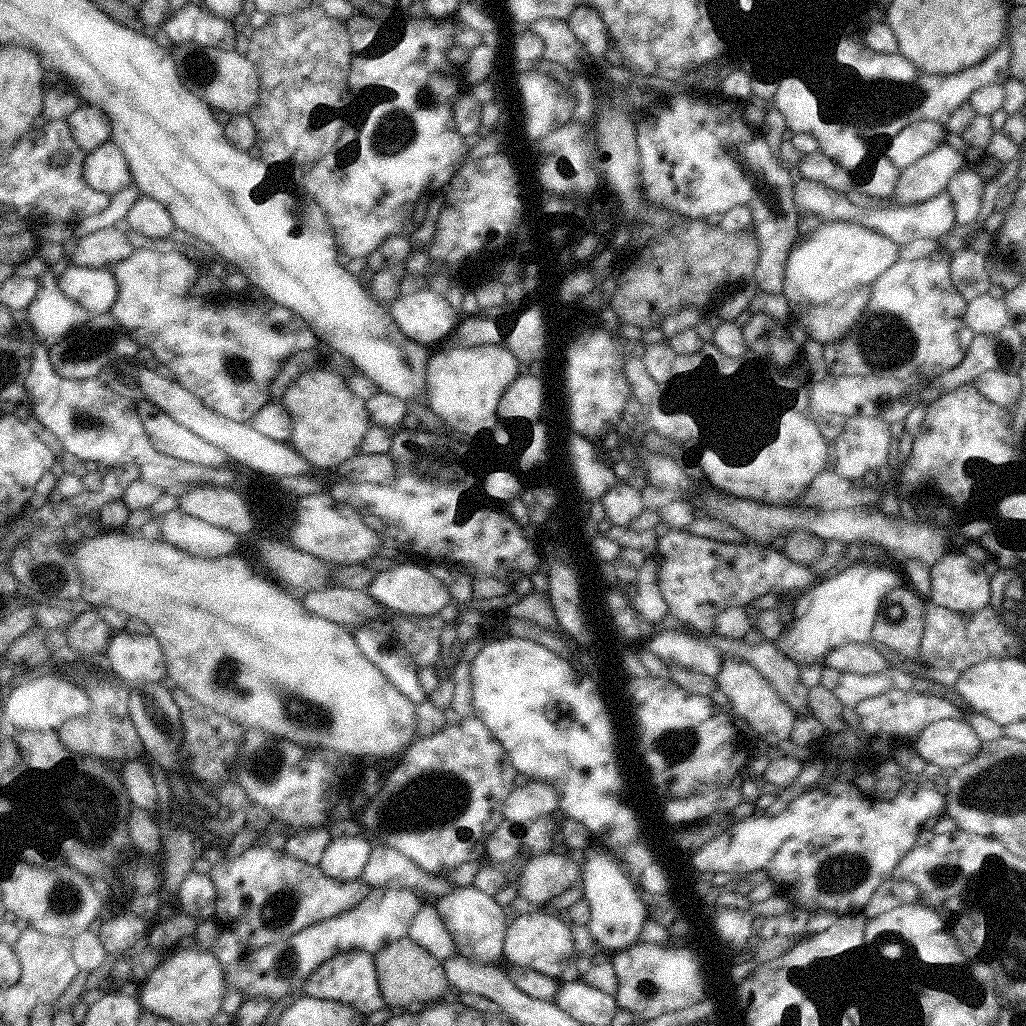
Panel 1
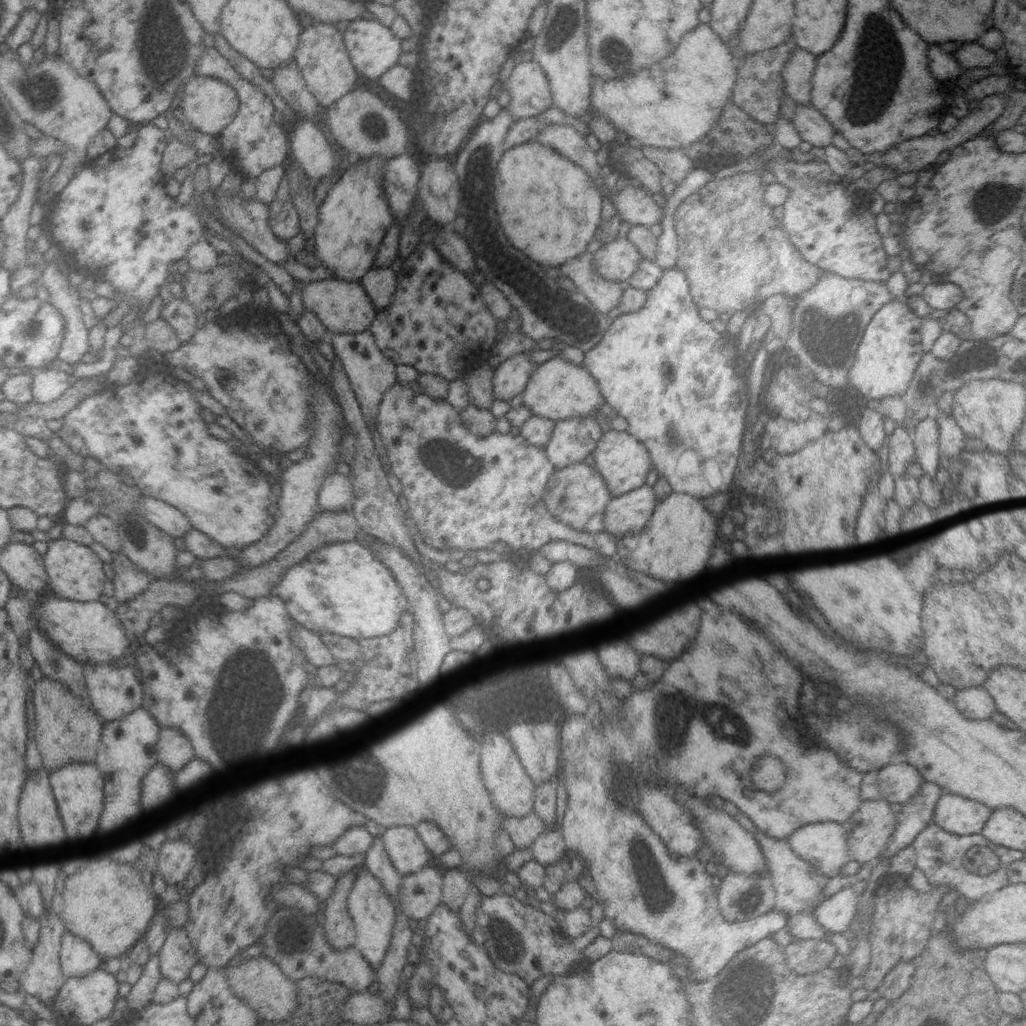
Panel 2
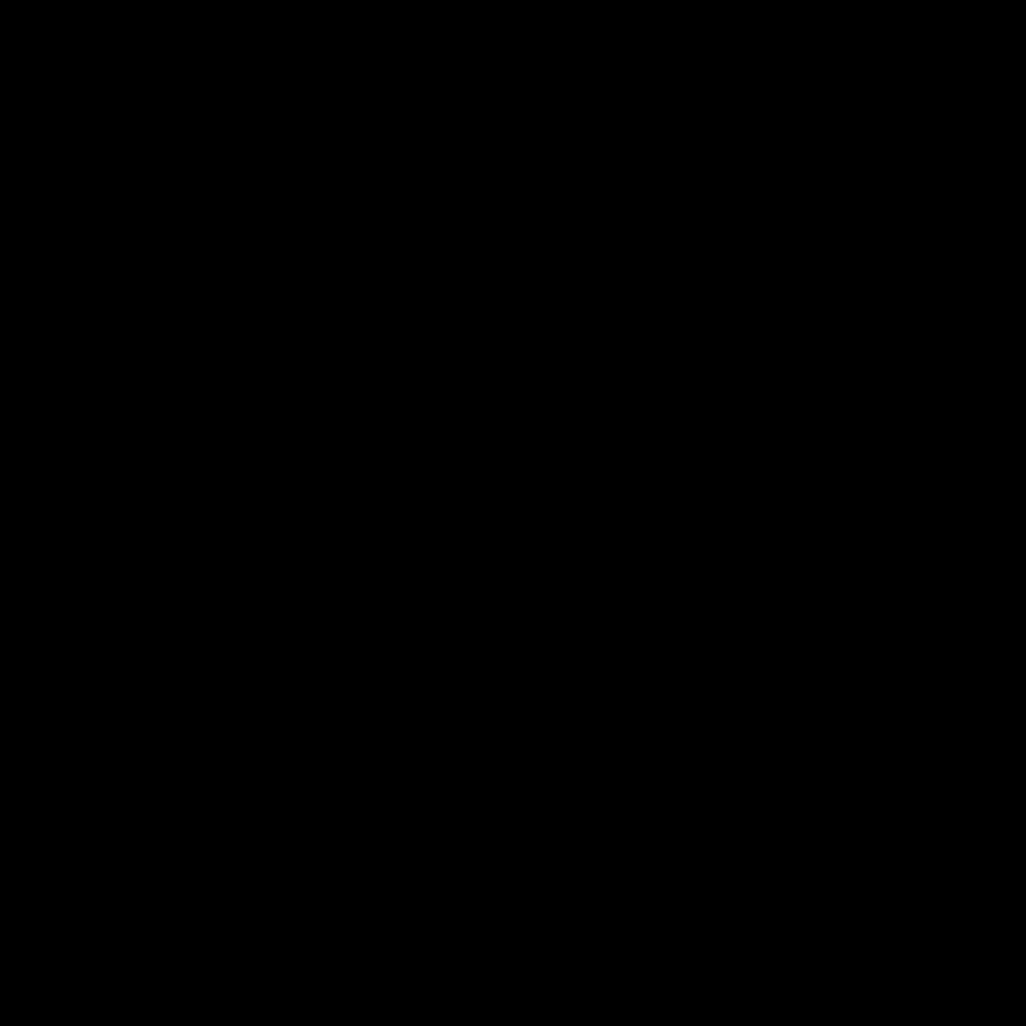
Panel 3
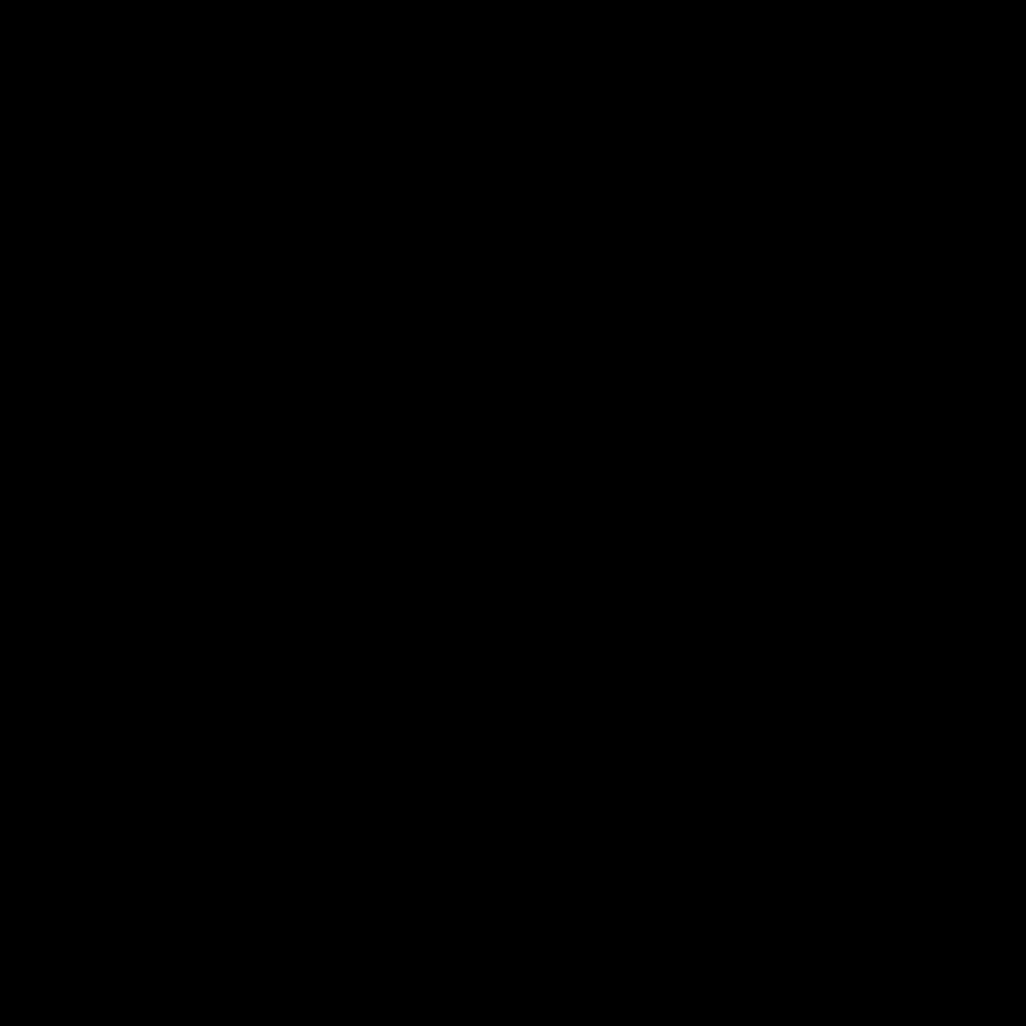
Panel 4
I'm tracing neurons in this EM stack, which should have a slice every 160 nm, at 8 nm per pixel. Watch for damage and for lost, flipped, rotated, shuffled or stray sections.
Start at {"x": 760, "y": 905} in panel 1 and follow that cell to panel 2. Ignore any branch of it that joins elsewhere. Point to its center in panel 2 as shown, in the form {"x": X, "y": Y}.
{"x": 27, "y": 335}

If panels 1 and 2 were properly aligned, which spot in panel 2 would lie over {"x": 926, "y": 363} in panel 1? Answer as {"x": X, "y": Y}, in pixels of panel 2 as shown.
{"x": 581, "y": 17}

